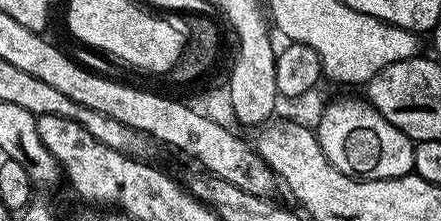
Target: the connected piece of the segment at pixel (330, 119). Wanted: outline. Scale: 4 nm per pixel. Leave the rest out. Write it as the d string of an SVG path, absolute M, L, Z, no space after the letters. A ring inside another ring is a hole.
M342 99L323 109L316 134L324 157L340 173L356 179L395 179L411 174L414 140L389 123L371 103L358 99Z

